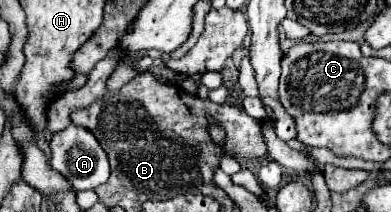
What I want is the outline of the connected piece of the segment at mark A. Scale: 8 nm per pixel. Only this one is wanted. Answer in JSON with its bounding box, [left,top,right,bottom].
[50,123,110,191]

